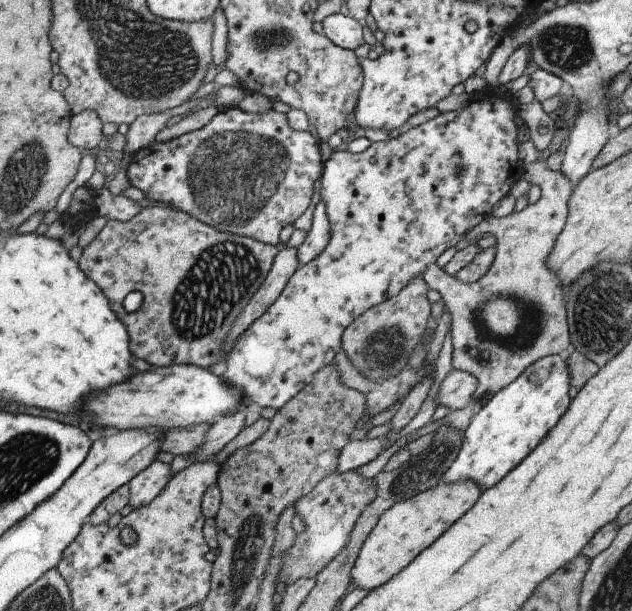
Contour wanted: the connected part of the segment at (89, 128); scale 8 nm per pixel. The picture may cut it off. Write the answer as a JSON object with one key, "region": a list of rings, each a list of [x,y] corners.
{"region":[[[82,110],[69,119],[67,140],[71,146],[81,149],[92,149],[103,139],[102,122],[92,110]]]}

